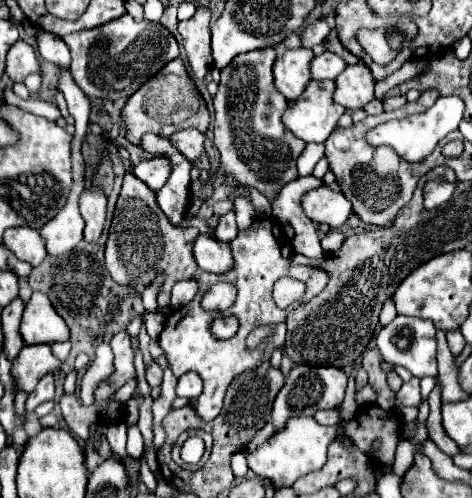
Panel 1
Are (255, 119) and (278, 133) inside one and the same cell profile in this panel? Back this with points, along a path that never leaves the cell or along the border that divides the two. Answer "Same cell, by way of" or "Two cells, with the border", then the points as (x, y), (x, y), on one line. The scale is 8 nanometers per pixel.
Same cell, by way of (265, 132)

